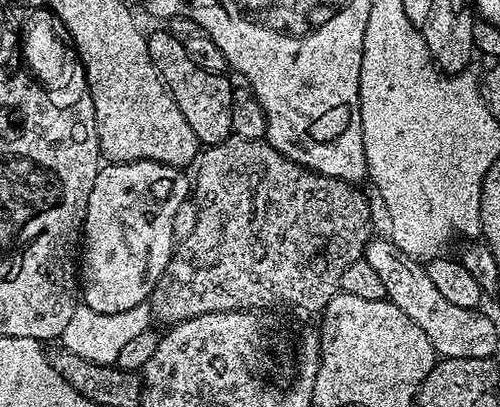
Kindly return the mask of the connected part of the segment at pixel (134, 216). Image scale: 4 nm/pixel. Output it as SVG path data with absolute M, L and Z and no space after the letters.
M154 160L126 164L109 162L97 171L91 198L87 198L83 251L79 256L79 292L84 307L99 310L99 314L123 314L123 310L146 303L152 296L153 288L175 251L175 213L191 196L191 180L185 175L182 169Z

